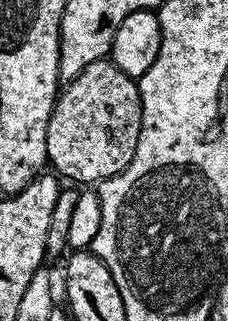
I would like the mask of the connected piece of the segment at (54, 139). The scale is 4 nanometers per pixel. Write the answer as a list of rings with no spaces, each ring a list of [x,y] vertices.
[[[110,60],[90,64],[74,81],[59,91],[56,106],[46,128],[46,152],[51,169],[61,179],[72,182],[93,182],[99,184],[105,178],[114,176],[134,160],[134,148],[138,148],[138,136],[142,124],[142,100],[137,79],[126,76]]]

